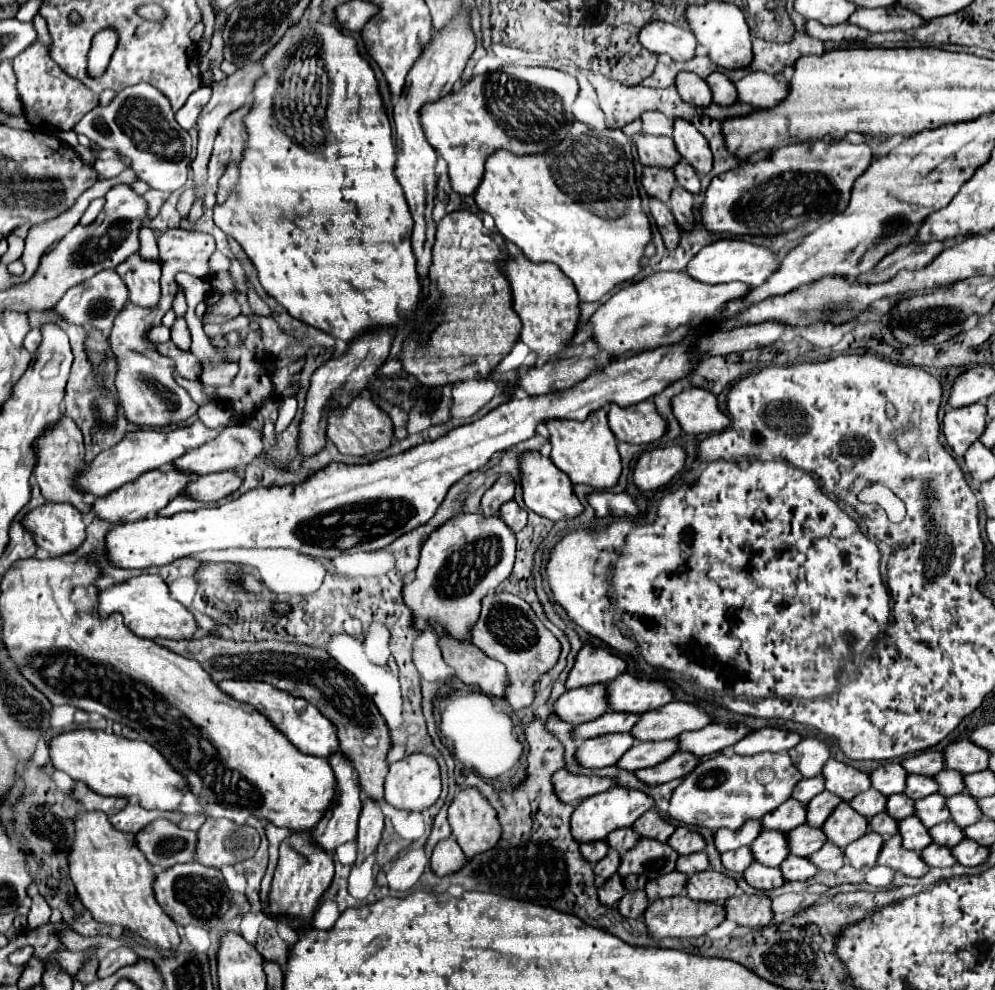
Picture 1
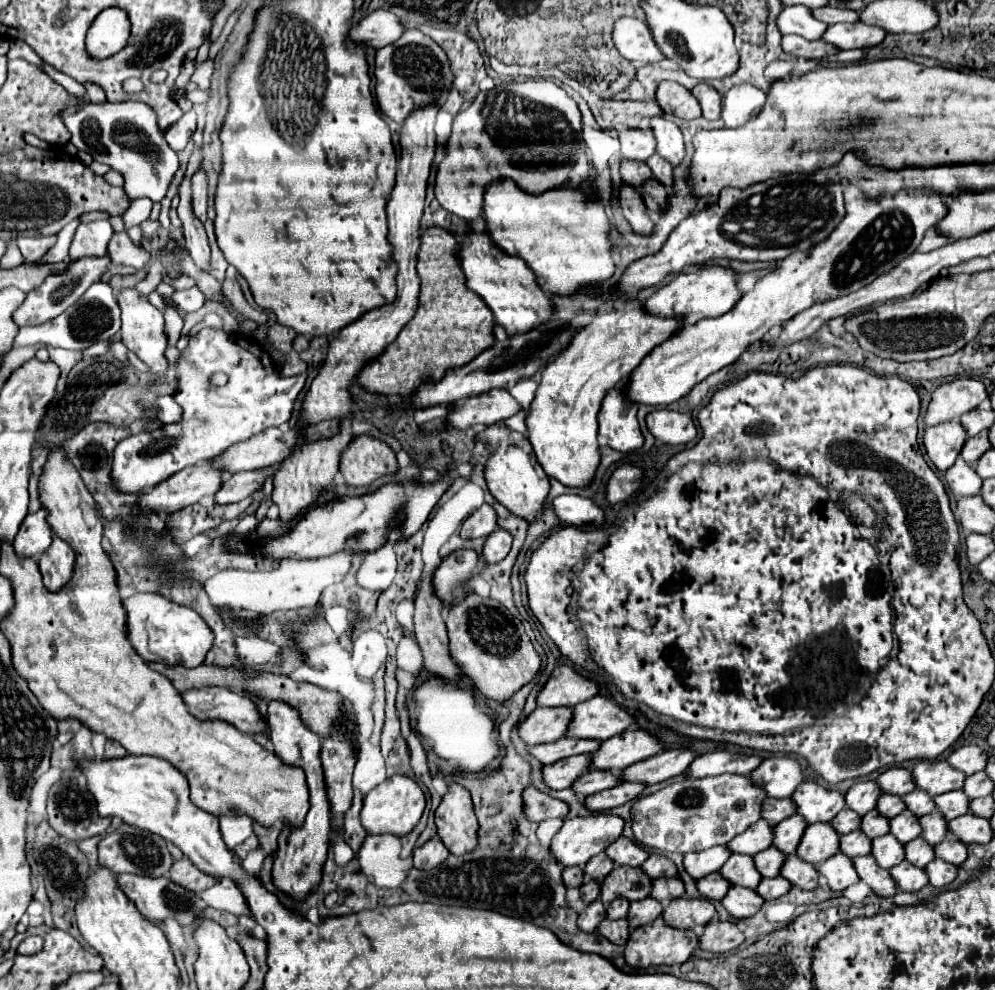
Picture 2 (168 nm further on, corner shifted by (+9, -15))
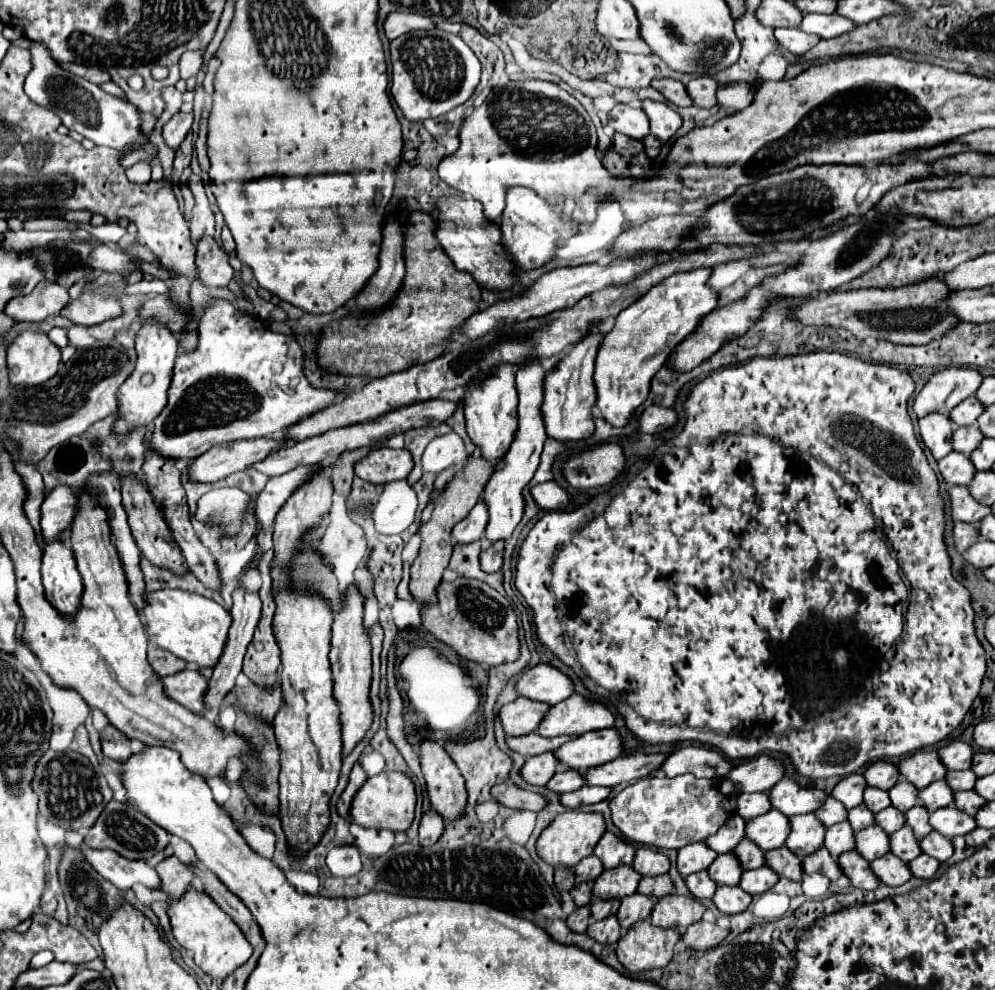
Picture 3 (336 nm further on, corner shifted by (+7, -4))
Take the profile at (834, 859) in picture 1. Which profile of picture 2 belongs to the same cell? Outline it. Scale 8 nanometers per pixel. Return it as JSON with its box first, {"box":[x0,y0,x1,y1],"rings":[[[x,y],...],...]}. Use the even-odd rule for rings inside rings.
{"box":[779,856,819,890],"rings":[[[787,856],[785,866],[781,866],[779,876],[783,876],[785,880],[791,882],[791,886],[801,888],[801,890],[817,888],[817,878],[819,878],[817,870],[797,856]]]}

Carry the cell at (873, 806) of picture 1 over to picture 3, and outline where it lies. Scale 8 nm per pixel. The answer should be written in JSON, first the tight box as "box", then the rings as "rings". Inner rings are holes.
{"box":[815,797,847,827],"rings":[[[827,797],[825,805],[823,805],[819,811],[815,811],[815,815],[817,815],[817,819],[819,819],[825,827],[831,827],[831,825],[835,825],[835,823],[847,821],[847,809],[845,809],[837,799],[833,799],[833,797]]]}

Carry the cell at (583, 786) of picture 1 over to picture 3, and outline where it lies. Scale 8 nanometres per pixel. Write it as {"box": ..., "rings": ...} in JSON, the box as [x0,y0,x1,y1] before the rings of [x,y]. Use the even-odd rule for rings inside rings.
{"box":[491,783,547,813],"rings":[[[501,783],[501,785],[495,785],[491,789],[493,797],[505,805],[505,807],[511,807],[511,809],[529,809],[529,811],[535,811],[539,813],[545,805],[547,805],[547,799],[541,797],[539,793],[533,793],[533,791],[527,791],[527,789],[521,789],[513,783]]]}

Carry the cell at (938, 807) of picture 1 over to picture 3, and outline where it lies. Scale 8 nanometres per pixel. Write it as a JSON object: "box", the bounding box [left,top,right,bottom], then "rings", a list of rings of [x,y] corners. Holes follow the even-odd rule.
{"box":[875,805,905,833],"rings":[[[893,805],[883,809],[881,813],[875,815],[875,821],[879,823],[879,827],[883,827],[887,833],[895,833],[905,825],[905,813],[895,809]]]}

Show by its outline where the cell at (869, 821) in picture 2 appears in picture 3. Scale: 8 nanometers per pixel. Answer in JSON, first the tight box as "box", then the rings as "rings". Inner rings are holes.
{"box":[847,805,875,831],"rings":[[[859,805],[859,807],[851,809],[847,819],[849,819],[849,823],[851,823],[851,827],[853,827],[855,831],[861,831],[861,829],[865,829],[865,827],[869,827],[869,825],[875,825],[875,813],[871,813],[871,811],[867,809],[867,805]]]}

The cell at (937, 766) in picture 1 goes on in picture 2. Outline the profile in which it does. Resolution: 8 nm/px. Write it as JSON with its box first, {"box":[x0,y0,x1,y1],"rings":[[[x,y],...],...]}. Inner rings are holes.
{"box":[875,768,915,796],"rings":[[[889,768],[883,774],[879,774],[879,778],[875,782],[879,784],[879,788],[883,792],[895,794],[895,796],[905,796],[911,790],[915,790],[913,776],[907,768]]]}

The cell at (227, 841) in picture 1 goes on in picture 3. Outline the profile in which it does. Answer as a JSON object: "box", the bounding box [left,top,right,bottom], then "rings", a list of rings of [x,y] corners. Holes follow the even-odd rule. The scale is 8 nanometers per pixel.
{"box":[155,855,197,897],"rings":[[[175,855],[165,857],[155,867],[155,871],[159,873],[159,877],[163,881],[163,891],[167,891],[173,897],[181,897],[183,893],[187,893],[187,889],[197,879],[195,873],[193,873],[193,865],[191,863],[181,863],[179,857],[175,857]]]}

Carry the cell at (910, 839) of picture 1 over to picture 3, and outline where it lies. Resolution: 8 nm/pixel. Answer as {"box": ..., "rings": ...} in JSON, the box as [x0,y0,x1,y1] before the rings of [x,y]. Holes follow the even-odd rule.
{"box":[857,825,891,861],"rings":[[[871,825],[857,833],[857,851],[867,861],[879,859],[891,851],[891,839],[883,829],[879,829],[879,825]]]}

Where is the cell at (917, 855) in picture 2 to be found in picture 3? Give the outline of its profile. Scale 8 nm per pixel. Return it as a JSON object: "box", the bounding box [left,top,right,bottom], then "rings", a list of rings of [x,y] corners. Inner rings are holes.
{"box":[891,827,921,861],"rings":[[[903,827],[897,833],[891,835],[891,853],[897,855],[903,861],[913,861],[915,857],[921,855],[921,847],[919,841],[915,839],[915,835],[911,833],[911,827]]]}

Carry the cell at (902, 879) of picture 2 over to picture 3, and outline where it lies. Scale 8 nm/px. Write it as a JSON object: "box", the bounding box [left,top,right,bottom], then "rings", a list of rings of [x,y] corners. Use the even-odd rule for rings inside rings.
{"box":[871,853,913,887],"rings":[[[891,853],[871,861],[871,869],[879,877],[879,881],[883,881],[885,885],[891,885],[891,887],[903,885],[903,883],[907,883],[913,877],[911,869],[907,867],[907,863],[901,861],[899,857],[891,855]]]}

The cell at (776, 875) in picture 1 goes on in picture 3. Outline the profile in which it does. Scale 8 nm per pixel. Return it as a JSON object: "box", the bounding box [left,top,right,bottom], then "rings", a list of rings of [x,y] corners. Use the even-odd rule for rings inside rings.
{"box":[713,885,751,915],"rings":[[[721,885],[717,893],[713,895],[713,903],[721,913],[735,915],[745,911],[751,905],[751,895],[743,891],[741,887],[731,887],[731,885]]]}

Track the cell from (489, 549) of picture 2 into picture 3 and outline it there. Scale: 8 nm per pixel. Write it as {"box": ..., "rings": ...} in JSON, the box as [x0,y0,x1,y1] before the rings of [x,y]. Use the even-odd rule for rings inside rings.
{"box":[481,541,505,571],"rings":[[[495,541],[491,543],[485,551],[481,551],[481,569],[483,571],[497,571],[503,565],[503,547],[505,541]]]}

